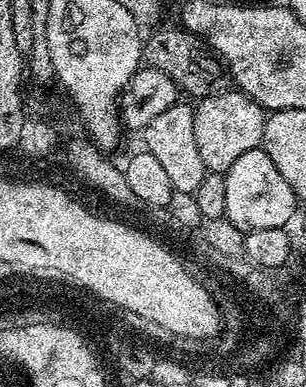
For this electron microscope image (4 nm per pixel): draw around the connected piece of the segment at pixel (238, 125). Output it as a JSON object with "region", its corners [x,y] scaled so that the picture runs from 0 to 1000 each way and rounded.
{"region":[[[752,230],[703,251],[654,258],[631,276],[631,300],[637,302],[637,364],[650,372],[650,401],[663,406],[673,444],[732,447],[748,442],[755,426],[768,426],[768,416],[781,416],[781,406],[794,406],[794,395],[820,395],[856,377],[873,289],[817,245],[801,245],[791,235]]]}

